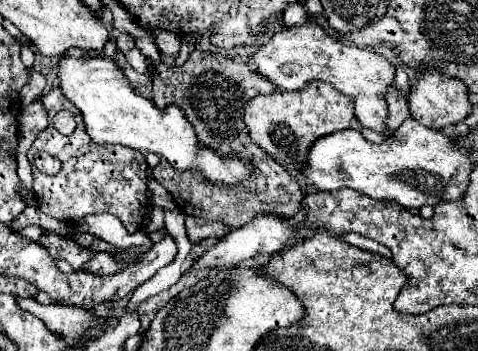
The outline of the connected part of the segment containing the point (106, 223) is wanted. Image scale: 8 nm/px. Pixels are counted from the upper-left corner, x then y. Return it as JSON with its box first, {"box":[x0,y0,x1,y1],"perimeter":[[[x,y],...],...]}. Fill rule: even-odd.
{"box":[77,213,153,251],"perimeter":[[[107,213],[89,215],[87,219],[81,219],[77,223],[77,231],[93,233],[121,251],[131,249],[131,247],[141,247],[141,245],[145,245],[145,247],[153,245],[153,241],[149,239],[149,235],[145,231],[137,231],[131,235],[125,231],[125,227],[113,215],[107,215]]]}

